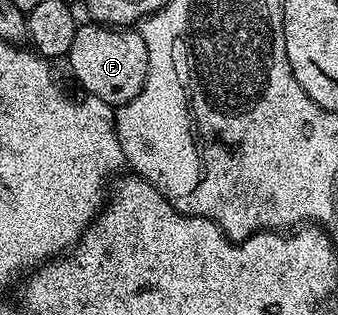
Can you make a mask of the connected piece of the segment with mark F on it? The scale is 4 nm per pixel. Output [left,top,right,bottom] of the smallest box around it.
[65,23,149,107]

